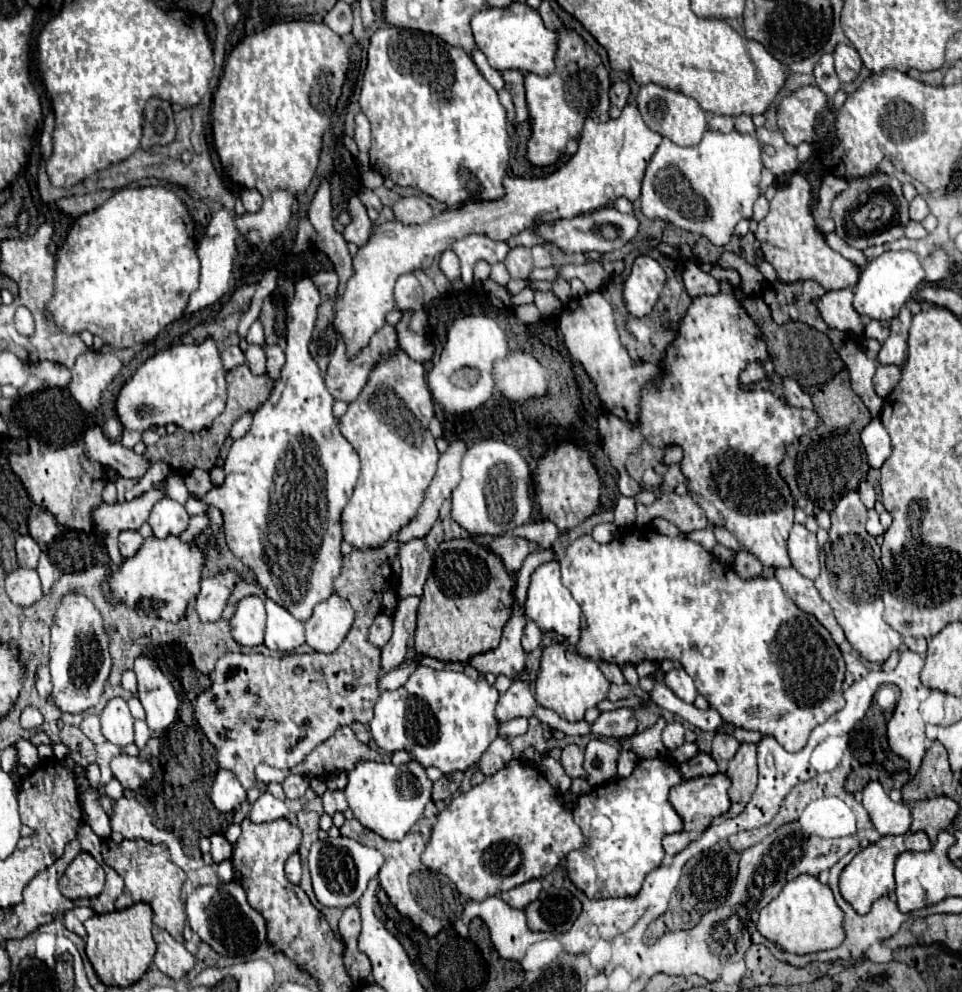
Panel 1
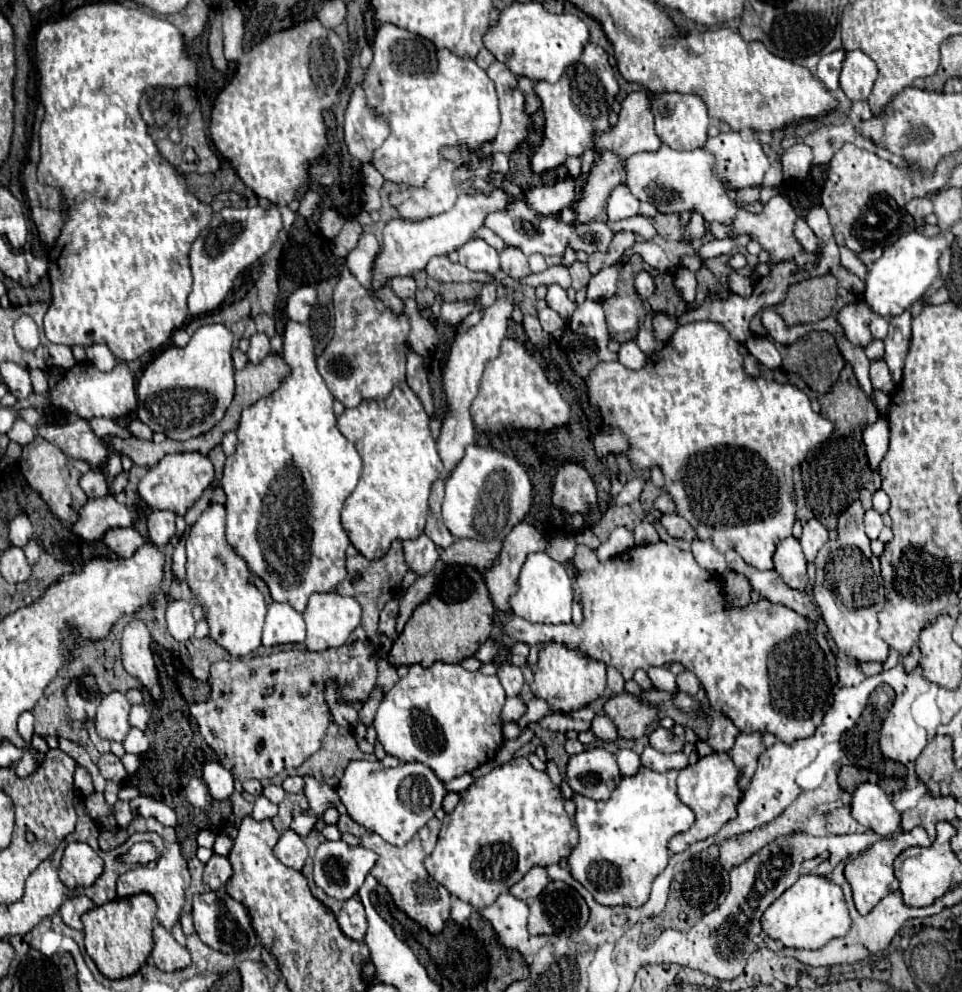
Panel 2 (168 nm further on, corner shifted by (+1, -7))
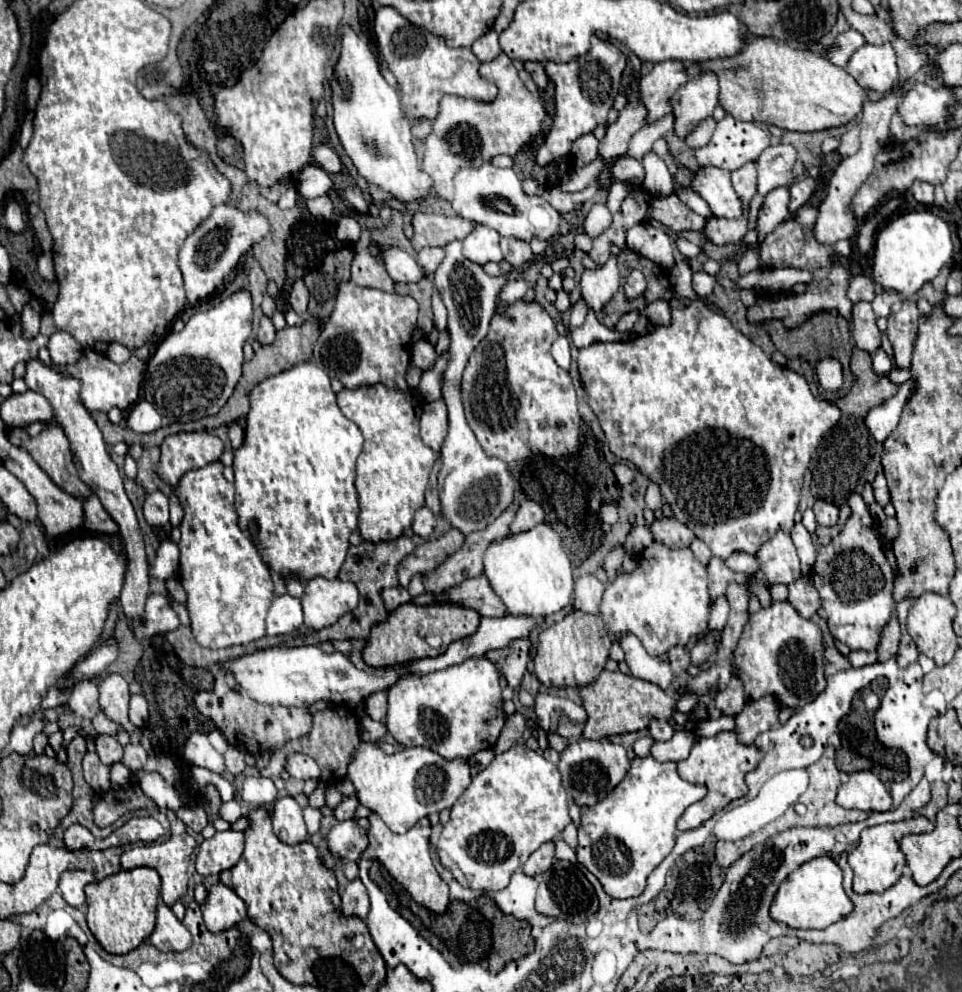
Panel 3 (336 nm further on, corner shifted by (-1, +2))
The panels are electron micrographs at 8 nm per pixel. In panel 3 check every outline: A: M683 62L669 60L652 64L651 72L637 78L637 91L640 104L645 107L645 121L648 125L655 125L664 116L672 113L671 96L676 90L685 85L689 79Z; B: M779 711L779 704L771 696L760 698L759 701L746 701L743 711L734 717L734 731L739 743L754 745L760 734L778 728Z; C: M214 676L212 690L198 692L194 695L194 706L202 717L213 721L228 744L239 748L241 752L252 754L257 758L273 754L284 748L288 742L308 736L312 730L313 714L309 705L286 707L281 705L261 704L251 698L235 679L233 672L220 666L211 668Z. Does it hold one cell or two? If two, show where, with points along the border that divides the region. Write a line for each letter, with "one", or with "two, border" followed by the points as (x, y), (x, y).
A: one
B: one
C: one

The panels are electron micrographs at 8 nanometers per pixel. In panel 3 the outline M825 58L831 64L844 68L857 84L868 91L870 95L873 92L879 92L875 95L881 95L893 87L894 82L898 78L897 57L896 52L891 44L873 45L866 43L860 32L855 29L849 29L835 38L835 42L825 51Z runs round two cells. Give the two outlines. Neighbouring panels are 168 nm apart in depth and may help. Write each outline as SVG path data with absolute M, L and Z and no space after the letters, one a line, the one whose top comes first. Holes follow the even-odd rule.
M849 29L835 38L835 42L826 49L825 58L831 64L844 68L849 57L865 43L866 40L860 32L856 32L855 29Z
M865 43L849 57L845 71L870 95L873 95L873 92L879 92L875 95L881 95L890 90L898 78L896 60L896 52L891 44L877 46Z

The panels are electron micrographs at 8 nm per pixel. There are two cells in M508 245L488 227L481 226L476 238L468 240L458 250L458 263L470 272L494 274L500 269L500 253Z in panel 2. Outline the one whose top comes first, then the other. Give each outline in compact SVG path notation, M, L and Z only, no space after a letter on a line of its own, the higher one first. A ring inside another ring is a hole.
M481 226L480 230L477 230L476 238L486 241L490 247L494 247L494 249L498 251L498 254L508 247L504 240L502 240L499 235L496 235L496 233L491 231L491 229L488 229L488 227Z
M483 239L468 240L468 243L460 247L458 254L458 263L470 272L494 274L500 269L500 254Z

